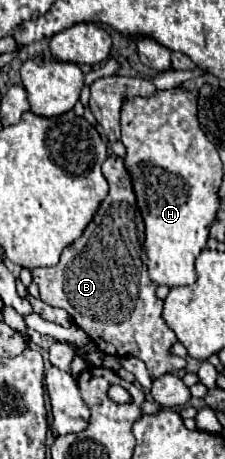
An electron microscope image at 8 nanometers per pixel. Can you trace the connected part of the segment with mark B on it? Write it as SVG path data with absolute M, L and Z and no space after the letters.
M111 155L103 163L103 175L109 183L109 195L85 233L63 251L55 267L33 269L31 275L39 285L41 301L51 307L63 307L73 317L75 325L93 339L99 351L113 357L133 355L147 365L151 379L159 379L159 375L185 369L187 361L169 355L169 347L177 341L175 333L161 319L163 301L155 295L157 285L149 279L147 265L131 243L131 237L135 237L131 213L135 211L135 195L123 159Z

